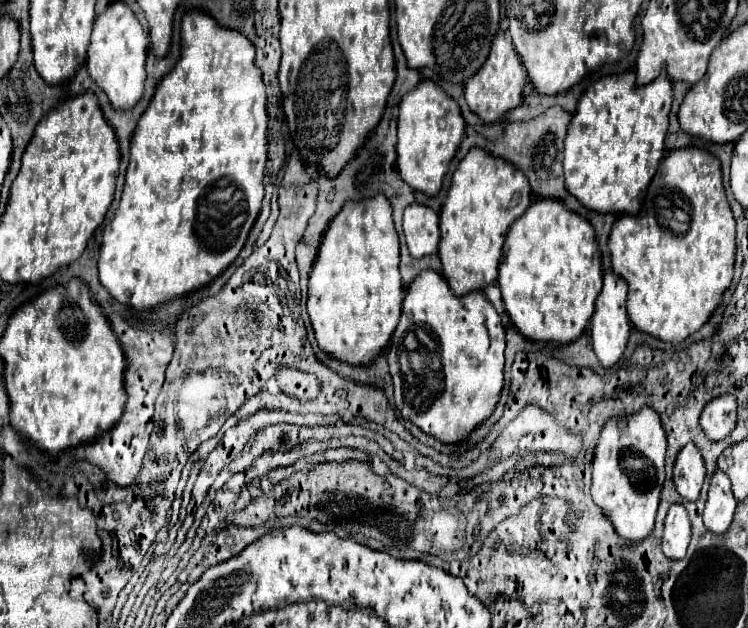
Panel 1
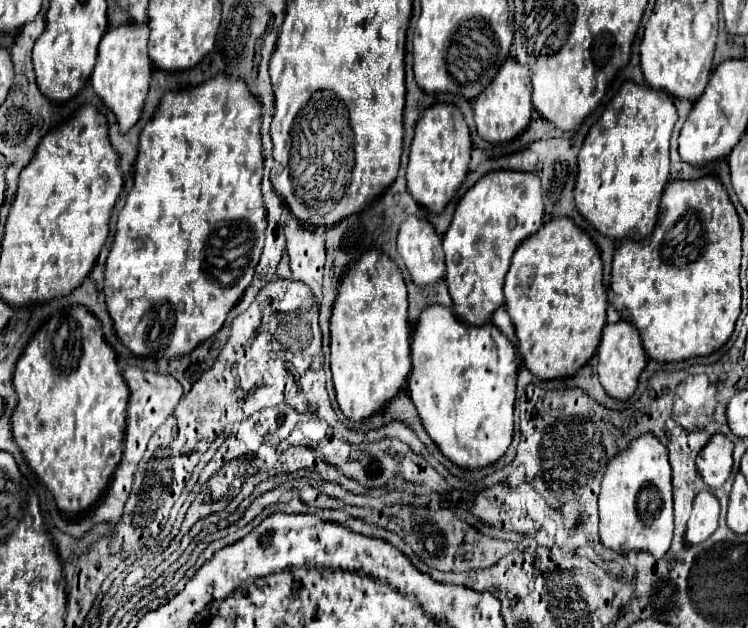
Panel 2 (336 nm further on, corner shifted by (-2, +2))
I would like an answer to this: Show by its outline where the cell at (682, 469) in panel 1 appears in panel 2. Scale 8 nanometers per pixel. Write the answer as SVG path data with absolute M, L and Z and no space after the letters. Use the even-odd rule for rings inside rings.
M722 434L712 436L700 450L696 456L696 470L706 486L720 488L728 480L732 470L732 450L732 442Z

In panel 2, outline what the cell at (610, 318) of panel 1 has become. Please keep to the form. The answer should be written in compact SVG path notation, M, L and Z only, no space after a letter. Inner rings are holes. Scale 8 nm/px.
M620 318L618 322L604 326L602 340L598 346L598 376L600 376L600 384L606 388L606 392L610 392L610 396L618 400L626 400L628 396L632 396L638 384L638 376L646 366L646 362L648 362L646 352L640 344L640 336L632 322Z

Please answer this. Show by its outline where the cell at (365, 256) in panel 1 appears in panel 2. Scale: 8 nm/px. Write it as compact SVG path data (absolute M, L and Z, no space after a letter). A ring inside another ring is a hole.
M370 250L342 276L330 316L330 370L342 412L360 422L382 410L406 386L410 368L406 284L388 256L382 256L380 250Z

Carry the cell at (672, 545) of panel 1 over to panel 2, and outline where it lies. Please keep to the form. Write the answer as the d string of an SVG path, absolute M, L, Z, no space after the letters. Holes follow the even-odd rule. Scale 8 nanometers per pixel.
M702 490L692 504L692 514L688 520L686 538L692 544L704 542L714 530L718 528L718 516L720 516L720 504L716 496L710 490Z

